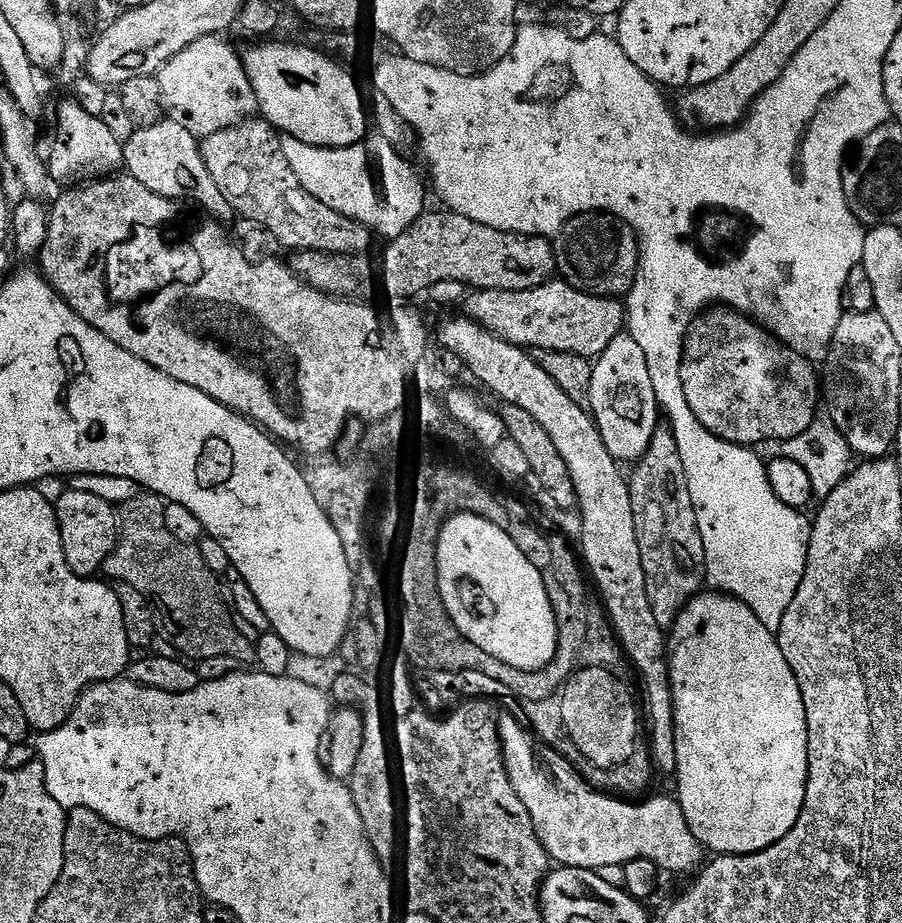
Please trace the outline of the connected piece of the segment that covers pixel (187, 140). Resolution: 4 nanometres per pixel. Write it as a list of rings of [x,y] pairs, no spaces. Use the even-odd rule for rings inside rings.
[[[166,117],[148,126],[137,127],[130,140],[124,144],[124,163],[127,173],[142,183],[148,190],[166,197],[170,201],[179,200],[192,194],[193,198],[218,222],[234,220],[235,212],[226,201],[225,195],[215,185],[210,170],[202,158],[199,139],[173,119]]]

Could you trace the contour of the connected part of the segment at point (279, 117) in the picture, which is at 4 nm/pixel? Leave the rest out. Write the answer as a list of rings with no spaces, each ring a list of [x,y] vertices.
[[[256,42],[252,49],[247,53],[243,53],[242,61],[244,63],[244,70],[250,80],[250,86],[254,86],[254,94],[258,98],[260,103],[259,115],[263,119],[267,120],[277,133],[284,136],[293,136],[298,138],[298,142],[306,142],[310,146],[318,146],[319,148],[345,148],[346,146],[352,146],[358,141],[363,140],[365,136],[370,132],[370,112],[366,107],[366,96],[360,93],[360,88],[356,85],[356,80],[343,68],[340,64],[335,64],[336,60],[331,55],[325,54],[323,51],[317,50],[312,46],[305,46],[300,44],[268,44],[272,42]]]

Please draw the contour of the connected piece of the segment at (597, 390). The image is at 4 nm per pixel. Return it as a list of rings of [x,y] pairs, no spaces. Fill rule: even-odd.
[[[631,334],[614,338],[614,342],[610,342],[610,346],[606,346],[604,353],[595,361],[591,396],[591,407],[599,413],[596,425],[612,457],[621,462],[639,462],[643,459],[661,427],[662,409],[656,403],[654,378],[650,376],[646,350],[642,350],[642,346]]]

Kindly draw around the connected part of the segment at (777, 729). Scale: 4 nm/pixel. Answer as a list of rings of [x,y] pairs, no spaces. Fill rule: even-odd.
[[[708,590],[701,595],[695,596],[687,607],[680,612],[680,615],[676,617],[671,628],[670,675],[672,678],[672,702],[676,705],[676,767],[674,769],[674,775],[680,779],[680,793],[678,793],[678,799],[682,806],[682,810],[686,814],[688,824],[692,827],[692,832],[697,836],[701,845],[703,845],[709,853],[719,854],[721,856],[745,856],[746,854],[754,854],[755,852],[766,850],[770,846],[777,844],[782,838],[786,838],[786,834],[790,834],[790,830],[794,830],[794,826],[804,814],[804,799],[806,798],[806,790],[808,789],[808,711],[806,710],[806,702],[804,701],[804,691],[800,688],[800,680],[797,678],[796,671],[793,670],[788,661],[784,649],[780,646],[777,633],[764,623],[759,613],[757,613],[751,605],[734,596],[721,594],[716,590]]]

